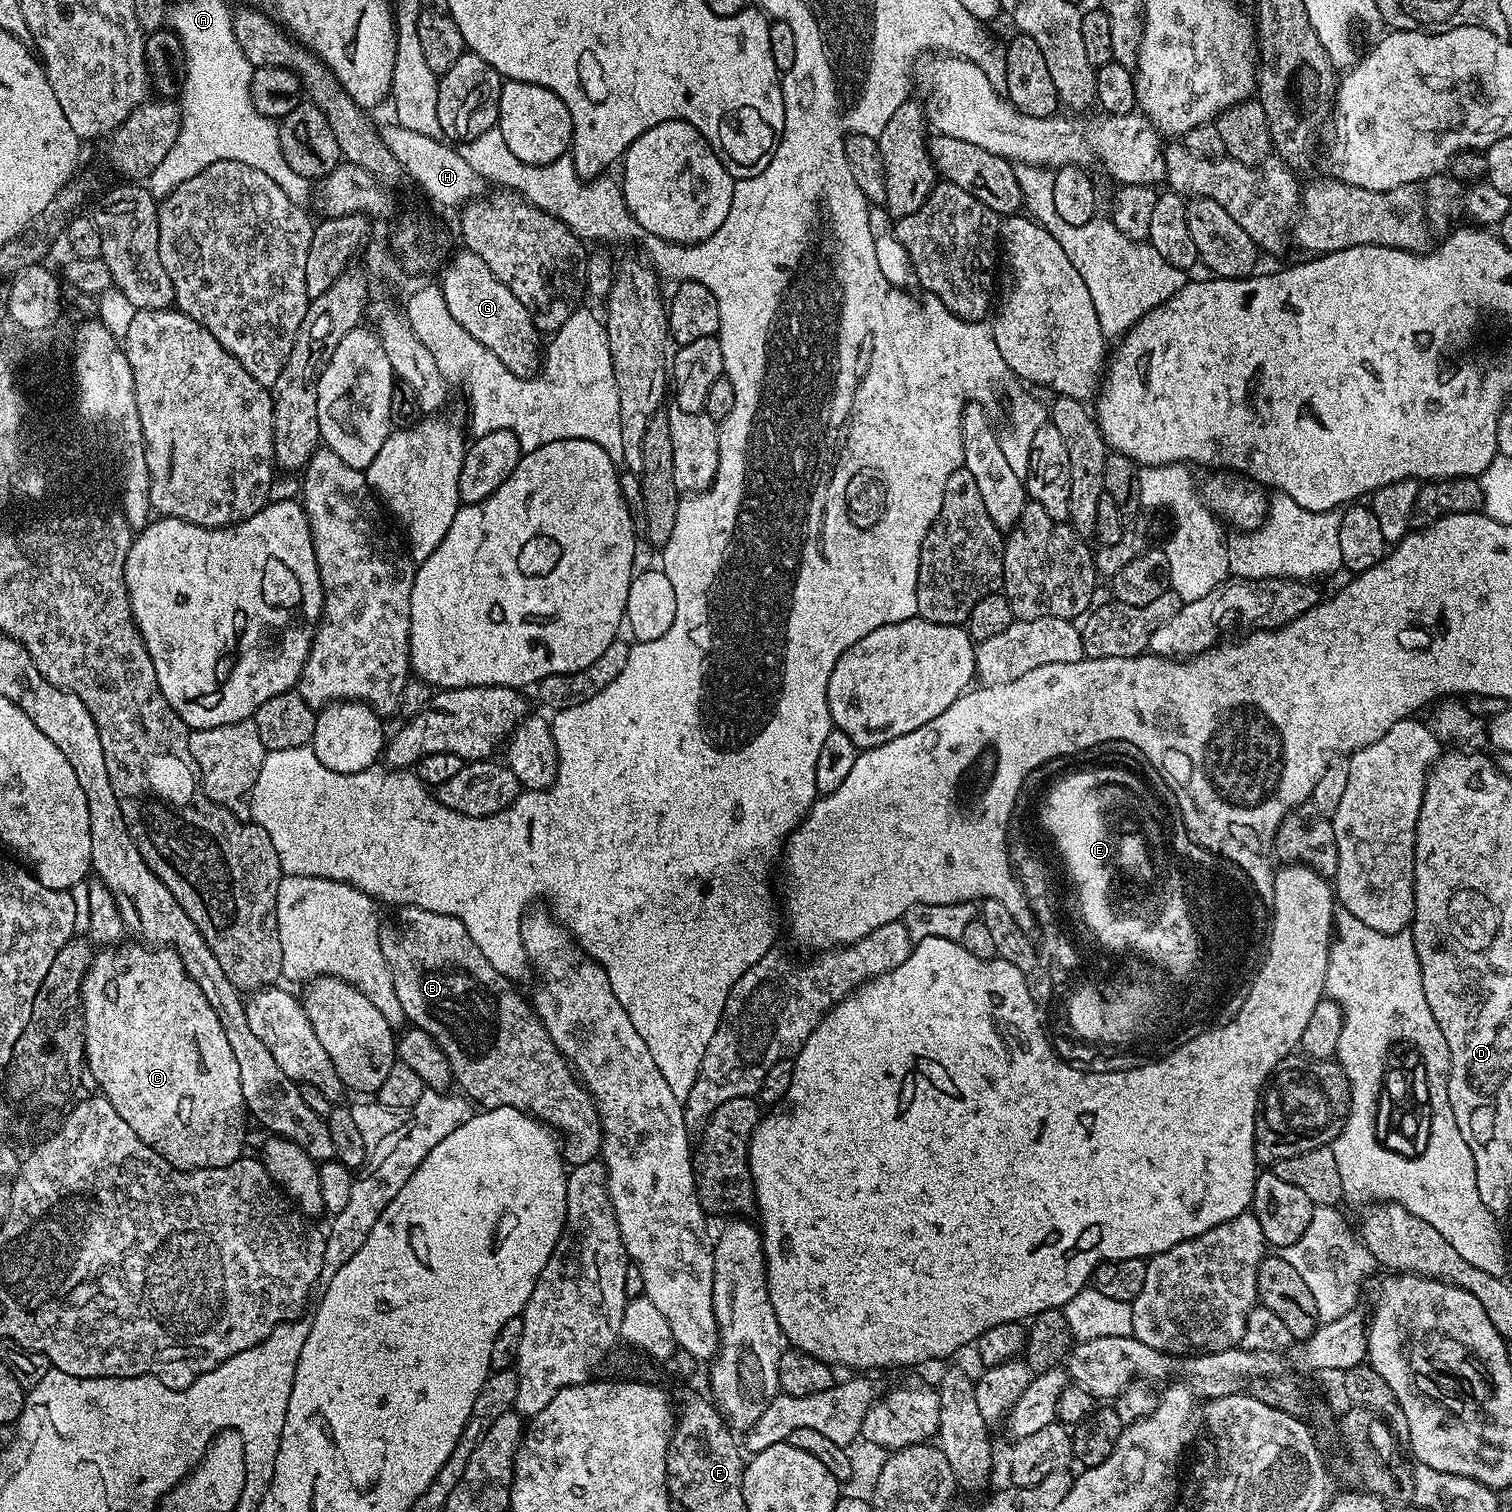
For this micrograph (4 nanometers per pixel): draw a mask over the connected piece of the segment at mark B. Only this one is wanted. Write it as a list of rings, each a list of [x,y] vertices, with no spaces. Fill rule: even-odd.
[[[407,906],[401,907],[397,912],[400,913],[393,918],[392,924],[385,923],[380,930],[382,954],[390,966],[394,992],[398,994],[398,1002],[402,1002],[405,1021],[411,1027],[420,1028],[426,1034],[430,1034],[432,1041],[442,1050],[442,1054],[446,1054],[448,1066],[452,1070],[453,1081],[457,1085],[460,1083],[461,1089],[459,1088],[459,1091],[473,1105],[479,1106],[481,1109],[487,1110],[489,1108],[501,1108],[502,1106],[517,1108],[527,1112],[535,1120],[539,1120],[541,1124],[546,1124],[549,1128],[562,1134],[562,1155],[569,1165],[597,1159],[600,1156],[600,1147],[604,1141],[604,1131],[602,1130],[602,1122],[600,1121],[594,1098],[585,1090],[579,1076],[573,1072],[572,1065],[568,1063],[568,1059],[560,1053],[558,1046],[554,1046],[554,1038],[550,1038],[550,1034],[546,1034],[546,1026],[538,1019],[535,1008],[532,1007],[526,996],[523,996],[516,989],[519,987],[502,974],[498,974],[498,970],[494,970],[494,966],[490,966],[490,962],[486,962],[486,957],[483,956],[482,950],[478,950],[478,945],[474,943],[474,938],[470,938],[470,930],[466,930],[466,926],[462,926],[462,922],[458,922],[458,918],[447,916],[446,914],[434,914],[434,910],[422,910],[421,908],[409,908]]]

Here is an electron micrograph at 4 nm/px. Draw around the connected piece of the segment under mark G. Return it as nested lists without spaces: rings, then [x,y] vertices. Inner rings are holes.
[[[460,250],[445,266],[444,273],[438,279],[438,287],[454,322],[458,322],[458,326],[462,326],[470,338],[482,342],[482,346],[486,346],[486,350],[490,350],[490,354],[494,354],[494,358],[506,366],[506,370],[516,376],[531,376],[541,367],[542,336],[536,331],[532,316],[526,306],[522,306],[522,302],[518,302],[518,298],[514,298],[514,294],[510,294],[506,285],[493,274],[490,266],[478,258],[478,254]]]

